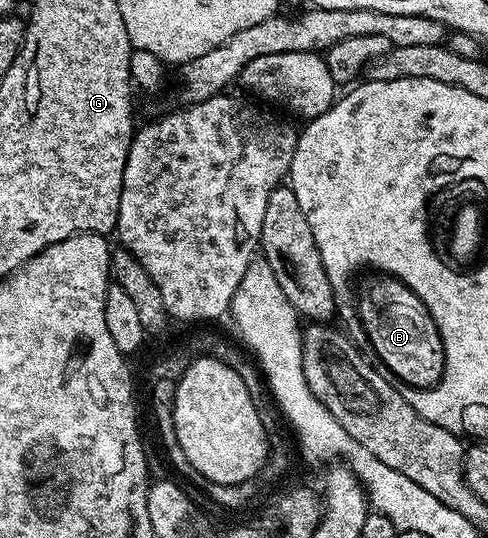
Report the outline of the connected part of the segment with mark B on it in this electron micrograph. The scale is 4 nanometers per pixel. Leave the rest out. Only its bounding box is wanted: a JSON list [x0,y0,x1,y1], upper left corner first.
[365,275,445,389]

